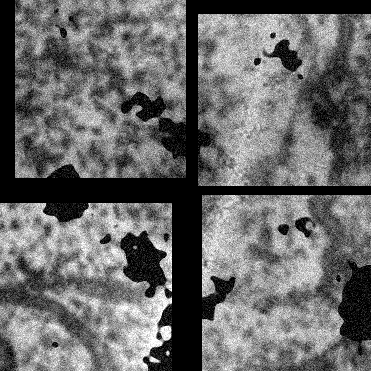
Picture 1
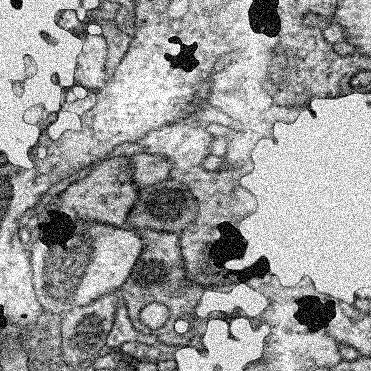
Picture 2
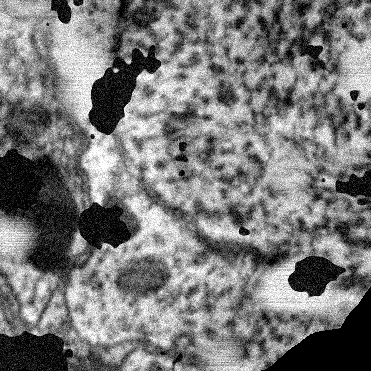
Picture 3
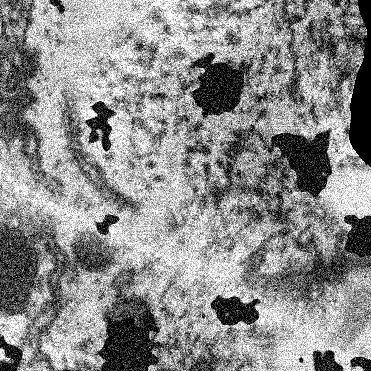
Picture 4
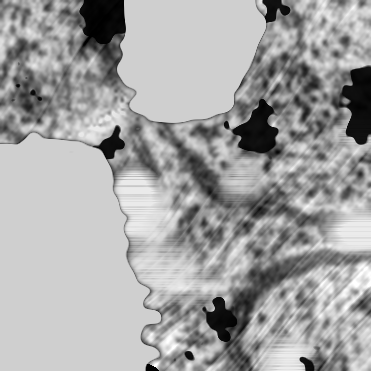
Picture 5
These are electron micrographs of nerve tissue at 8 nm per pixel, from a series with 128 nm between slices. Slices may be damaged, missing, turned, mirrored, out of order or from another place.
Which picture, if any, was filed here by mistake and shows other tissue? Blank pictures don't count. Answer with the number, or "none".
2

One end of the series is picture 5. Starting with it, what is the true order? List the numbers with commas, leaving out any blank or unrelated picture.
5, 1, 4, 3

